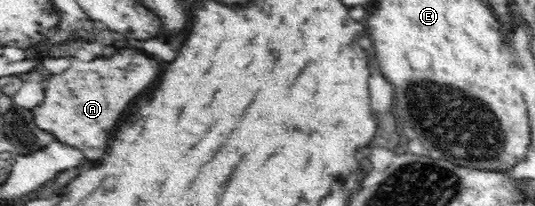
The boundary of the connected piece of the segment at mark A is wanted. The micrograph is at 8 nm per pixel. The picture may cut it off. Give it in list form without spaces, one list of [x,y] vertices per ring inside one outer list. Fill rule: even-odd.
[[[134,47],[116,48],[114,54],[106,58],[98,56],[92,62],[70,58],[68,70],[46,80],[45,99],[40,106],[32,109],[34,122],[60,142],[82,150],[86,158],[104,158],[104,142],[108,142],[112,122],[120,118],[120,110],[124,110],[128,102],[136,100],[136,94],[142,94],[148,90],[148,86],[152,86],[156,70],[158,64],[152,58],[136,52]]]

